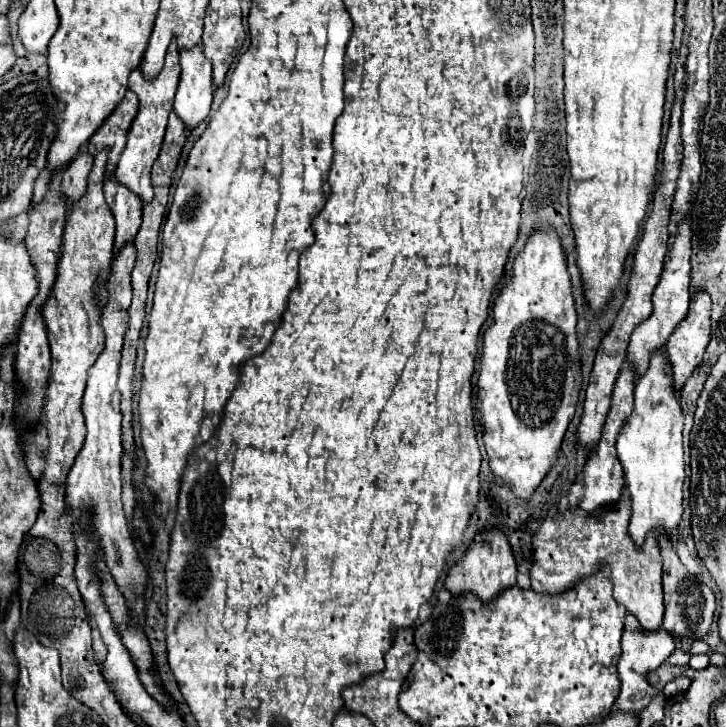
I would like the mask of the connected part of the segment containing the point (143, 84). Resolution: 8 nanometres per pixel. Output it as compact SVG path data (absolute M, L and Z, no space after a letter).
M175 40L171 42L165 58L163 70L155 78L145 78L141 72L141 66L133 68L129 74L129 88L137 94L139 98L139 114L133 120L133 126L129 130L129 140L127 146L119 158L119 166L115 170L115 176L121 184L131 188L135 194L141 196L143 204L149 204L153 198L153 186L151 186L151 166L159 156L163 136L165 136L165 126L167 126L167 116L173 108L173 96L177 92L177 82L179 82L179 50Z

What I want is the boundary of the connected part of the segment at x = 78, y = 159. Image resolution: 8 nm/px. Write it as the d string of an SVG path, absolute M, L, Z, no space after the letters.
M81 152L77 154L69 166L65 168L63 172L63 182L61 182L61 188L63 188L63 196L73 204L77 202L83 192L85 192L85 186L87 186L87 174L93 166L93 154L89 152Z

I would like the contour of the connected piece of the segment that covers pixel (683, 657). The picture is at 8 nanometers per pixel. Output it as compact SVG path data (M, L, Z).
M675 638L675 640L677 640L677 648L675 648L675 652L673 652L667 660L669 660L669 664L673 664L673 666L687 666L687 664L689 664L689 654L679 648L679 638Z

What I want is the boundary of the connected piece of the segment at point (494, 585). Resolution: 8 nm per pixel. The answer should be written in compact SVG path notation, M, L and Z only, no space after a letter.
M487 530L487 532L483 532L483 540L485 540L483 546L473 544L467 550L467 554L449 570L449 576L445 580L445 588L453 596L473 594L475 598L479 598L483 602L491 602L495 596L499 596L499 592L515 586L517 566L515 566L511 546L509 546L507 538L503 536L503 532L501 530Z

